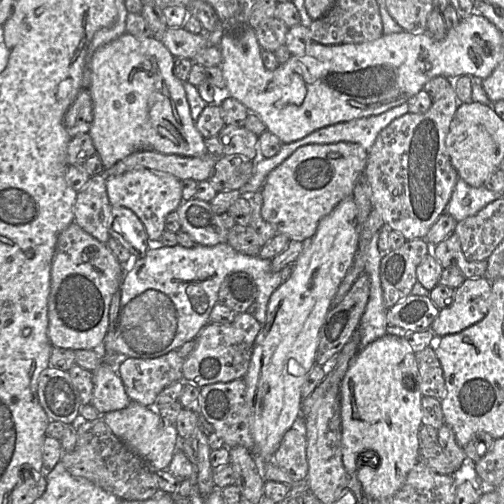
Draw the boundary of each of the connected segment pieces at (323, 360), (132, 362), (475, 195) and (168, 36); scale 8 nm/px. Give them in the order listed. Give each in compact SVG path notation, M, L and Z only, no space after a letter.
M363 273L355 281L344 299L331 308L320 329L316 364L331 372L337 362L337 355L357 330L370 295L370 280Z
M177 350L158 358L139 359L128 357L117 372L132 402L155 408L158 394L167 386L183 378L184 359Z
M458 179L444 213L451 215L458 222L476 214L487 204L500 198L500 195L485 186L472 187Z
M183 27L167 28L160 41L175 58L192 59L199 51L209 45L205 33L193 34Z

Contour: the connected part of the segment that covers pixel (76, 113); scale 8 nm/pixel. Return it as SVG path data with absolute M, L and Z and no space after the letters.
M81 89L63 117L63 124L73 138L88 133L94 118L93 102L88 89Z

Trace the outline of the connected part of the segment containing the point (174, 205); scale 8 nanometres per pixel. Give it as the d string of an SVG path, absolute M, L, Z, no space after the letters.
M137 168L118 176L107 177L106 189L112 206L128 208L138 216L152 244L159 243L165 231L167 215L176 211L183 202L181 180L172 174L159 173L146 168Z

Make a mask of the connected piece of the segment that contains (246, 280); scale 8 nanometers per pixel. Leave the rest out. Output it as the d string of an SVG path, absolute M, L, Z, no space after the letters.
M234 272L223 281L219 290L218 303L236 313L244 313L256 302L257 295L257 284L251 275L245 272Z

